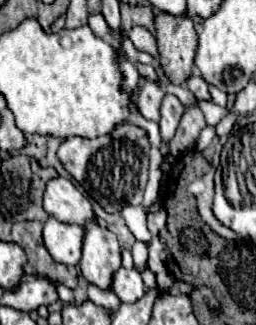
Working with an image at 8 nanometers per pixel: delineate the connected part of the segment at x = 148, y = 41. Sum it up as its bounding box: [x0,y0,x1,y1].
[129,26,159,58]

